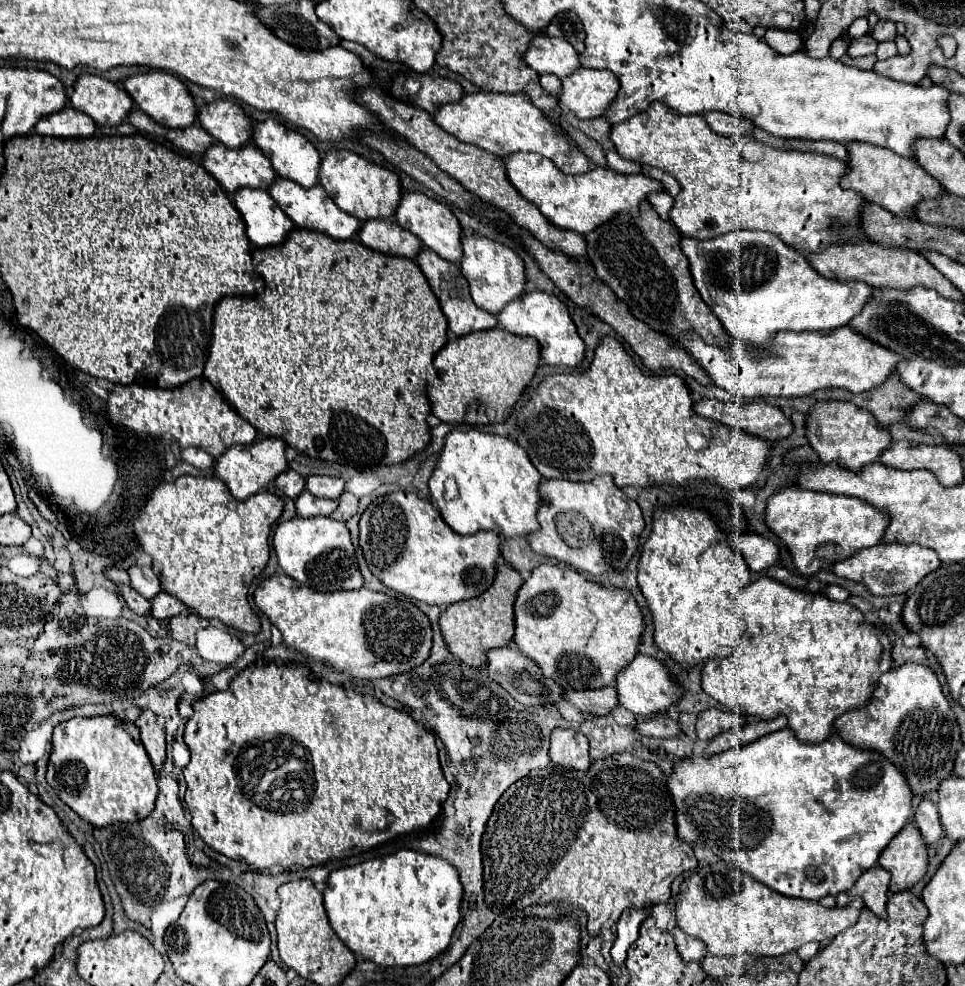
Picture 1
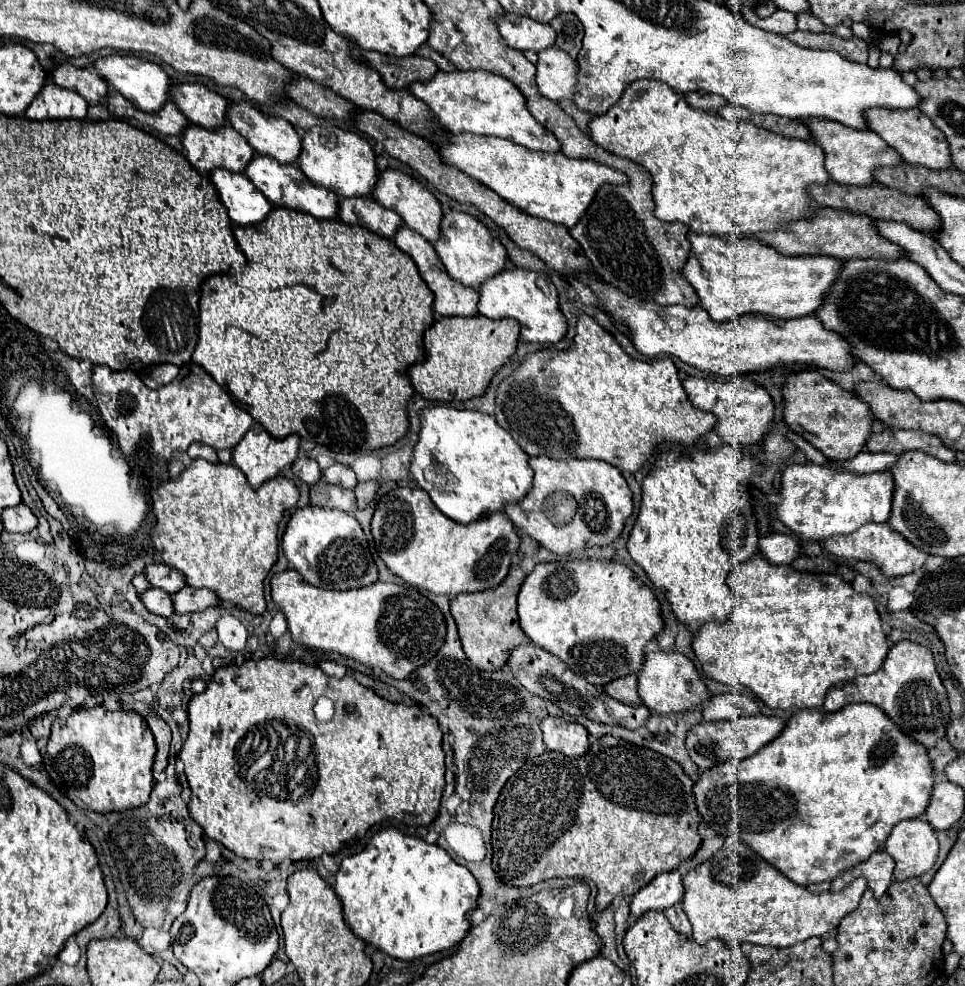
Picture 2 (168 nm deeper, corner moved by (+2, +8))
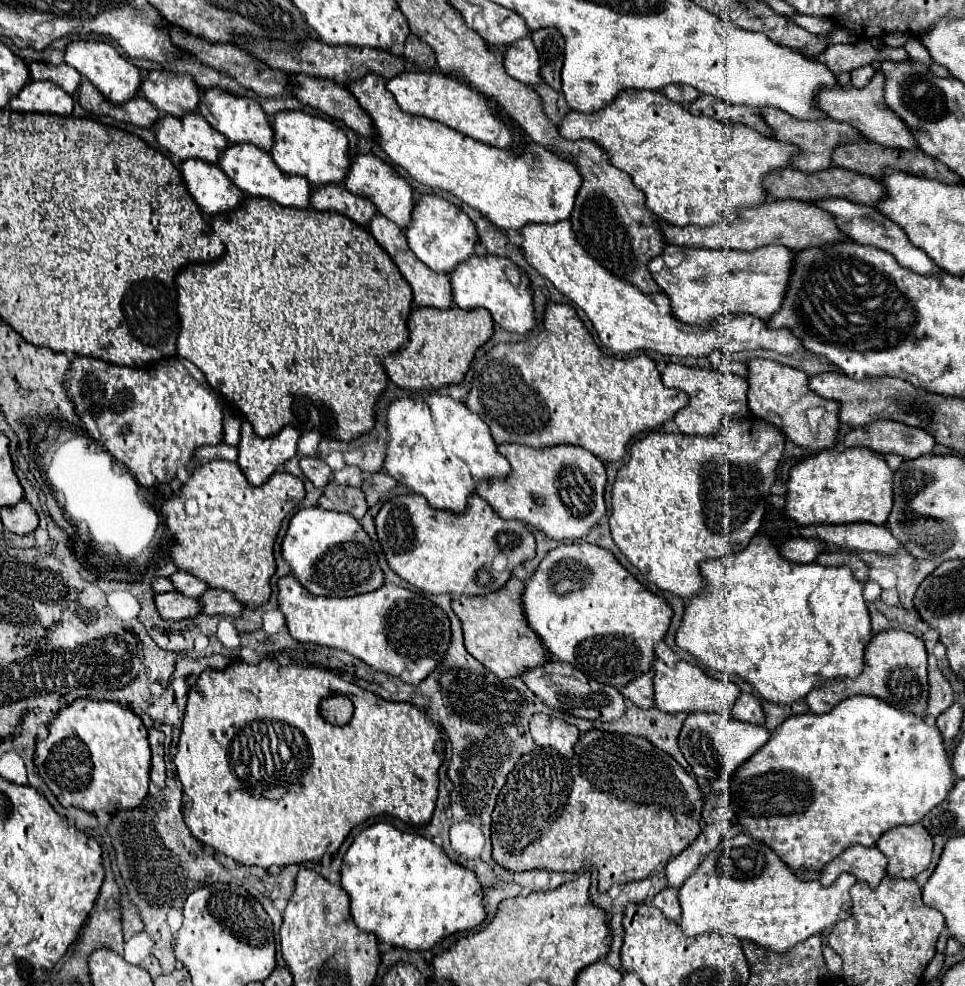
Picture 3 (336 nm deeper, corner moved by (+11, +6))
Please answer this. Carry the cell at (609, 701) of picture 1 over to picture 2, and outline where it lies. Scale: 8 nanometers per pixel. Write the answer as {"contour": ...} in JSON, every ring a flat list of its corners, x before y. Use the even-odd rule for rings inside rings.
{"contour":[[627,675,627,677,607,683,605,691,625,705,639,705,641,703,639,693,637,693,637,675]]}

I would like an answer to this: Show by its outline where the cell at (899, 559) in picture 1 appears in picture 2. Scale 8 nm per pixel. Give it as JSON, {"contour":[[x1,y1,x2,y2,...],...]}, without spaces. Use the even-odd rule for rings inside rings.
{"contour":[[867,523,867,525,859,527,859,531,855,531,855,535,843,535,843,539,827,539,827,543,823,543,823,545,829,553,833,553,837,557,845,557,845,559,853,557,859,561,875,563,889,577,913,573,913,571,921,569,927,561,927,555,923,551,919,551,911,543,907,543,907,539,903,539,903,535,899,535,897,531,891,531,891,527,887,523]]}

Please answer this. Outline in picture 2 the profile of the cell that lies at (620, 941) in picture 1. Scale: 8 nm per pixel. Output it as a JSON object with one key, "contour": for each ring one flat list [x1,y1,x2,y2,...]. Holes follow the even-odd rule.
{"contour":[[675,869,675,871,665,871,659,873,647,887,643,887,631,903,631,919,641,917,645,911,651,909,667,909,673,907,675,903,681,901,683,897,683,875]]}

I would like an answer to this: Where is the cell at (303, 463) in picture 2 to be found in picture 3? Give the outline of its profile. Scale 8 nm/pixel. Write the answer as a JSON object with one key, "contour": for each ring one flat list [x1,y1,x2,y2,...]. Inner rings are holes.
{"contour":[[302,457,302,459,300,459,300,469,302,469,302,473,306,475,306,479,310,479,312,485,318,487,318,489,322,489,322,487,328,483,330,473,332,473,330,467,328,467,322,459,318,459,318,457,314,457,314,459]]}

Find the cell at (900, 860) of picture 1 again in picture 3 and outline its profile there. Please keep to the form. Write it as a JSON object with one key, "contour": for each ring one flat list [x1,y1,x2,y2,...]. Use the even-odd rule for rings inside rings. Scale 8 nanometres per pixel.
{"contour":[[922,823,916,825,900,825,890,831,886,831,876,847,886,855,888,859,888,875,896,879,914,879,918,873,922,873,930,859,932,859,932,835,922,827]]}

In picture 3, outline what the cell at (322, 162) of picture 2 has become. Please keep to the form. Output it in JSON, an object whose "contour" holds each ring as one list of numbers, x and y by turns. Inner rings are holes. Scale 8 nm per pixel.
{"contour":[[286,111,274,115,272,127,276,143,270,155,284,173,306,177,312,187,342,183,346,179,352,163,348,137,332,121,302,111]]}

